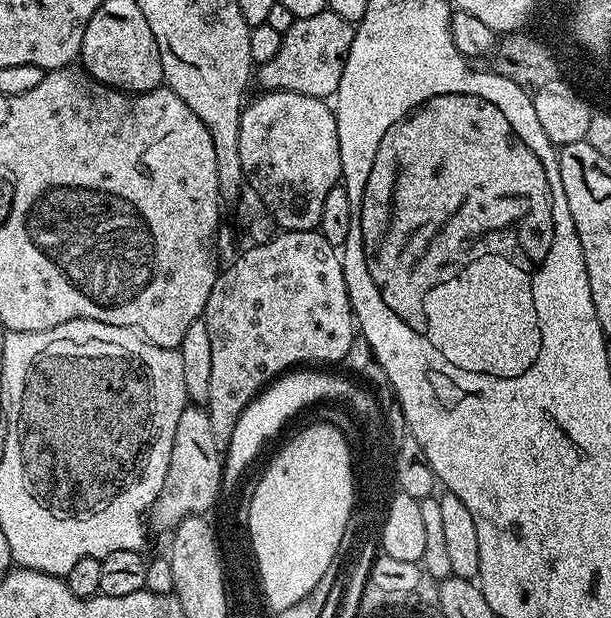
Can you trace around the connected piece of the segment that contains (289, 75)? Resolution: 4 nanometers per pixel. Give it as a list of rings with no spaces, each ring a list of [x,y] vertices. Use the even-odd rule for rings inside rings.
[[[327,10],[310,18],[297,19],[290,30],[282,33],[282,46],[278,46],[278,54],[255,69],[255,83],[260,83],[261,89],[273,92],[335,97],[342,82],[342,70],[346,70],[346,58],[355,33],[354,25],[346,22],[346,18],[338,18],[338,14]]]

